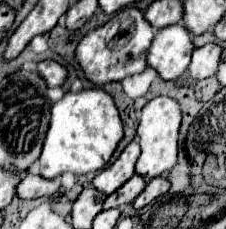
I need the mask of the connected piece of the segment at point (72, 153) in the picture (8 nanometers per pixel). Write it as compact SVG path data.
M100 87L84 89L78 93L68 91L60 101L52 105L50 127L40 155L40 175L46 179L54 179L66 171L74 175L100 171L110 161L122 135L124 125L112 95L108 95Z

